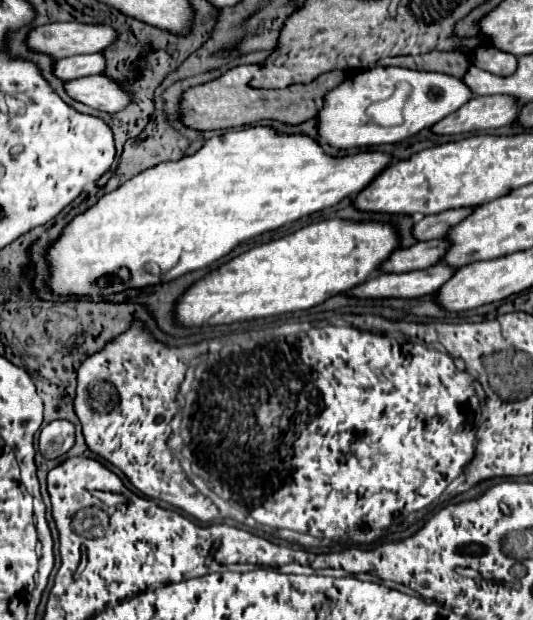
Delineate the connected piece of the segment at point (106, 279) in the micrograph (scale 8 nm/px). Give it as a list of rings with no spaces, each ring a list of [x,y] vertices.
[[[270,127],[216,135],[196,153],[142,171],[112,193],[106,193],[94,207],[78,213],[44,253],[48,259],[46,285],[52,295],[96,301],[124,289],[142,289],[160,281],[172,281],[188,271],[209,267],[250,237],[356,195],[388,165],[390,157],[384,153],[356,153],[334,159],[314,139],[306,135],[278,135]]]

